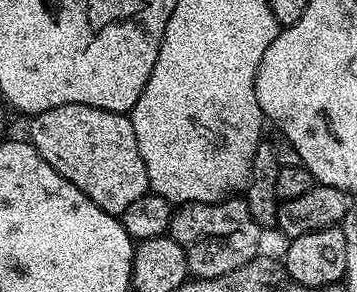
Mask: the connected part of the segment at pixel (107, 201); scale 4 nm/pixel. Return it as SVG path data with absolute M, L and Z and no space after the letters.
M62 104L58 108L50 108L46 112L35 115L28 126L27 141L32 147L66 180L70 180L98 208L108 214L119 216L126 212L127 206L134 204L138 196L149 193L146 164L142 160L142 152L138 152L138 139L134 136L134 124L128 114L106 112L102 108L94 108L86 104Z

